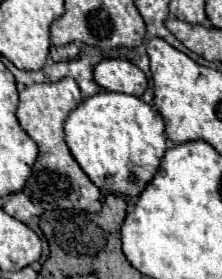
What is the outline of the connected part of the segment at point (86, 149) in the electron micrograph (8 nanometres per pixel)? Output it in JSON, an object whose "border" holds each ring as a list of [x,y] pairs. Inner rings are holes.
{"border":[[[101,90],[85,98],[65,120],[65,142],[89,180],[103,192],[139,196],[161,164],[165,144],[163,118],[141,98]]]}

